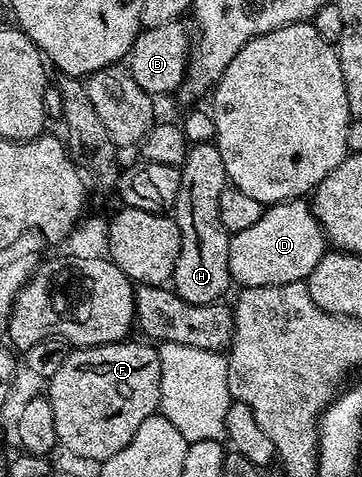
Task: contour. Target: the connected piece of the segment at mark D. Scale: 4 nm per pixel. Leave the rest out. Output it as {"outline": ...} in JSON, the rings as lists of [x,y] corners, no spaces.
{"outline":[[[307,201],[277,202],[269,205],[264,211],[262,220],[256,221],[251,228],[231,235],[228,239],[228,263],[232,273],[233,283],[237,287],[277,286],[291,282],[304,282],[314,272],[314,268],[326,253],[326,239],[320,221],[312,215],[312,207]]]}

